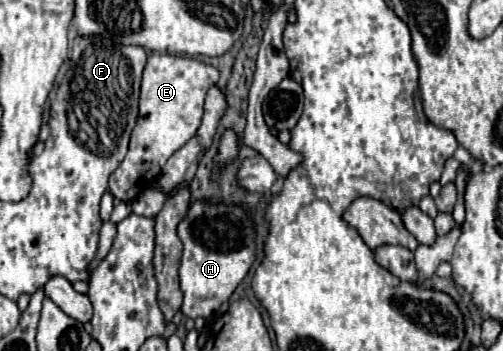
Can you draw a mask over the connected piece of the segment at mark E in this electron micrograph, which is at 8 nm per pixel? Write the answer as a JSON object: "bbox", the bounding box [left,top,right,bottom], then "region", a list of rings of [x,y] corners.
{"bbox":[110,53,220,203],"region":[[[152,53],[148,57],[140,89],[140,117],[130,137],[130,149],[120,167],[110,175],[110,193],[114,199],[126,203],[136,199],[156,181],[166,161],[196,135],[202,123],[206,91],[218,77],[220,71],[214,65],[194,57],[168,53]]]}

